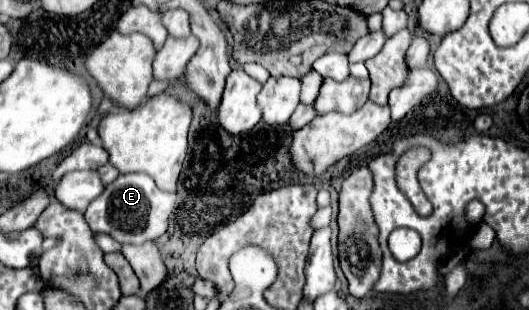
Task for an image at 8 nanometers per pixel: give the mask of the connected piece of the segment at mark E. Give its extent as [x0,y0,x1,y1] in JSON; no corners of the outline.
[84,173,176,243]

